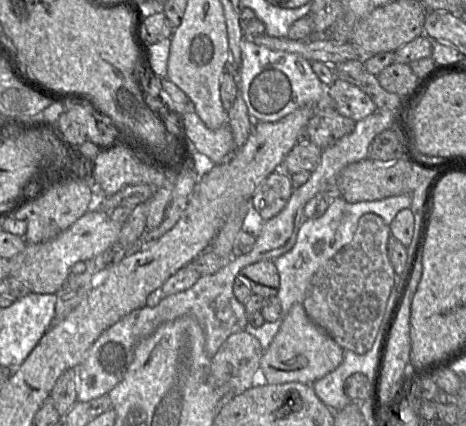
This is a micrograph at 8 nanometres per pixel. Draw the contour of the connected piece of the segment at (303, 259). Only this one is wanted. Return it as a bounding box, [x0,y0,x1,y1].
[245,194,412,350]

